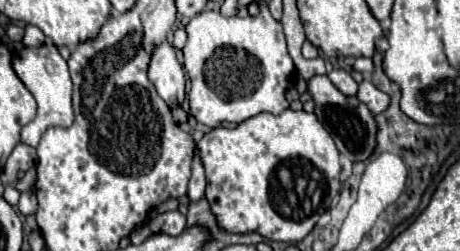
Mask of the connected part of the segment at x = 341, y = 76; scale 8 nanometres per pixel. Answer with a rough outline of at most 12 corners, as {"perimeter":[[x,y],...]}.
{"perimeter":[[332,70],[328,78],[344,96],[356,96],[358,84],[346,70]]}

